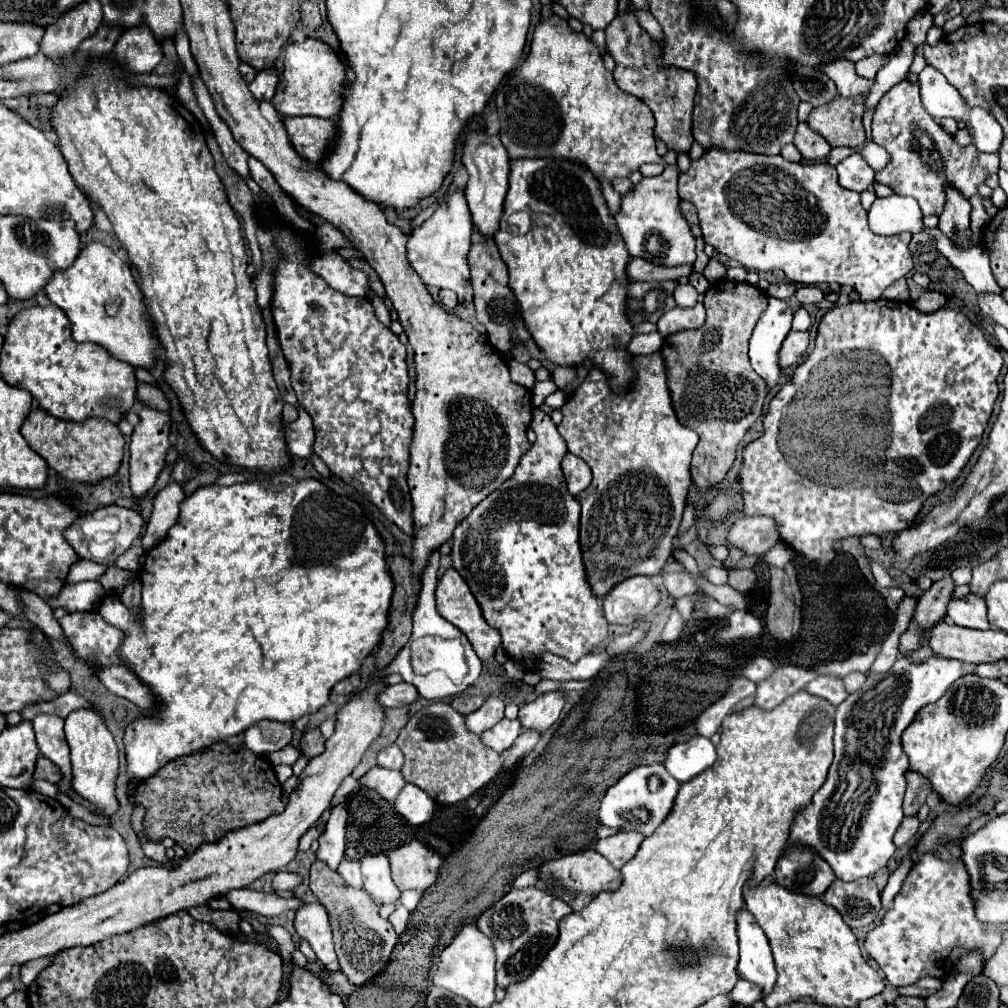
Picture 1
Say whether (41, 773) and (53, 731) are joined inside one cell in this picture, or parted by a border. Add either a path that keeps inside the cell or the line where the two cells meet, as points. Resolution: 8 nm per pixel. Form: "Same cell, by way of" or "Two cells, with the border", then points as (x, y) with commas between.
Two cells, with the border (40, 754), (52, 759), (52, 762), (60, 769), (62, 781), (57, 785)

